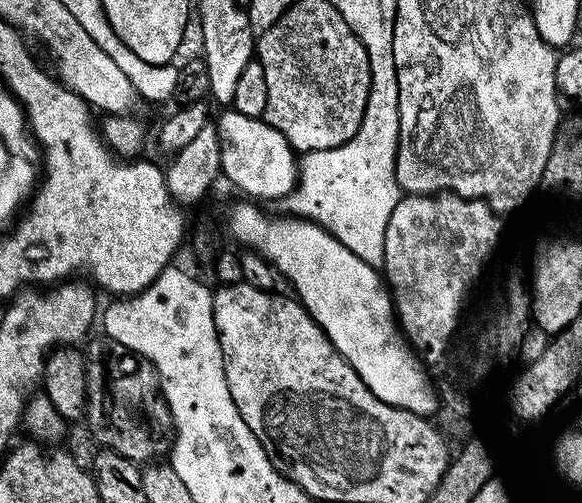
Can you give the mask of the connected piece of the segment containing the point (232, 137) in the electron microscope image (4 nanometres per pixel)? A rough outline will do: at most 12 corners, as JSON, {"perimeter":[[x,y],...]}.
{"perimeter":[[265,118],[216,119],[227,175],[254,201],[298,181],[296,152]]}

